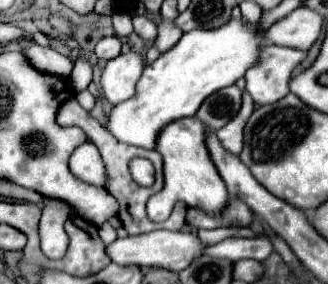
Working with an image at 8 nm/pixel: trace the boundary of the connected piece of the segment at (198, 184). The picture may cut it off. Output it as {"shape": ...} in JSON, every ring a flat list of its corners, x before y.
{"shape":[[181,118,163,128,157,140,157,152,165,162,165,186,159,194,153,194,147,202,147,216,153,222,167,220,175,206,175,202,185,202,189,208,199,208,207,214,221,214,231,196,227,194,225,182,221,180,215,164,211,162,205,148,205,130,207,126,193,118]]}

